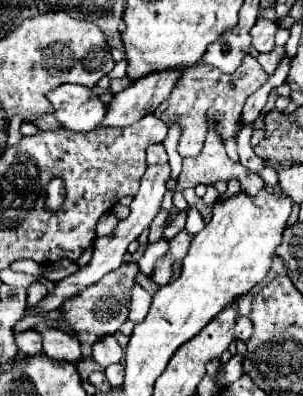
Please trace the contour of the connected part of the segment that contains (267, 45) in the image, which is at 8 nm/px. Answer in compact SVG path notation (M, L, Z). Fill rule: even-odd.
M258 17L256 25L252 27L250 35L252 35L252 47L258 49L258 53L266 53L274 49L274 35L278 31L278 23Z

